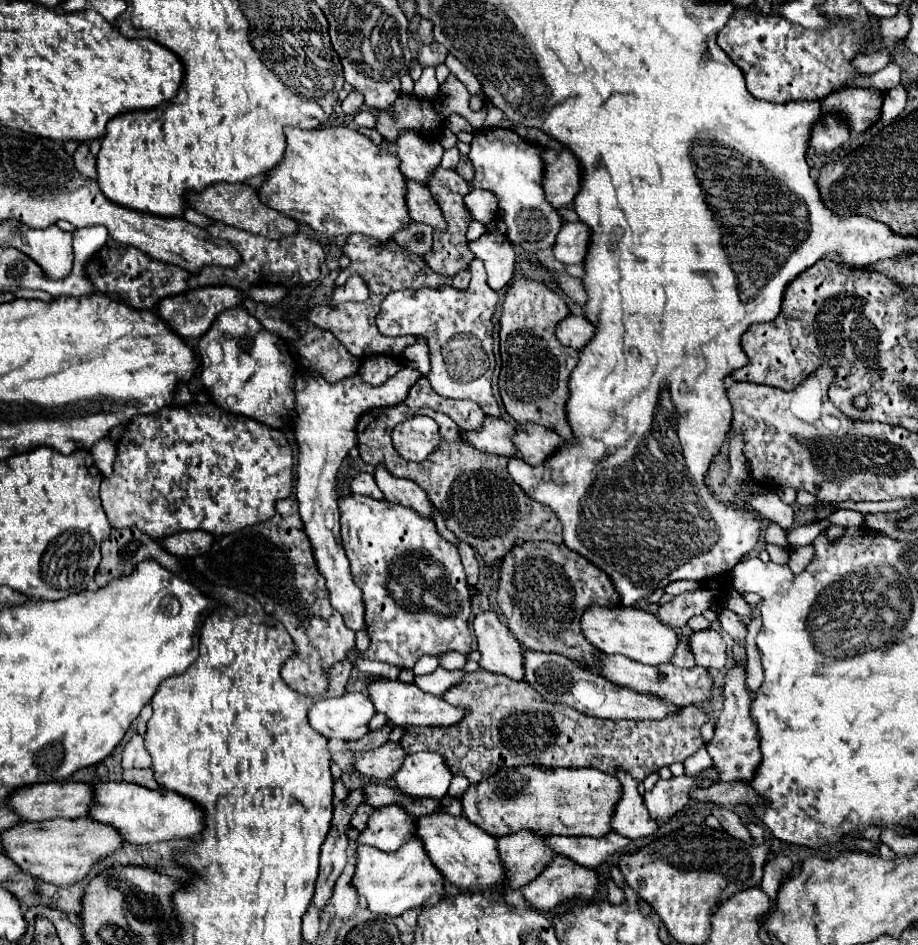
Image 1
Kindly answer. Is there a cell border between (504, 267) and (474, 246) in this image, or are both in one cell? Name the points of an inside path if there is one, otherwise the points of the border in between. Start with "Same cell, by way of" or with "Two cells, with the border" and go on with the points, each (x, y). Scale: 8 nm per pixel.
Same cell, by way of (494, 261)

